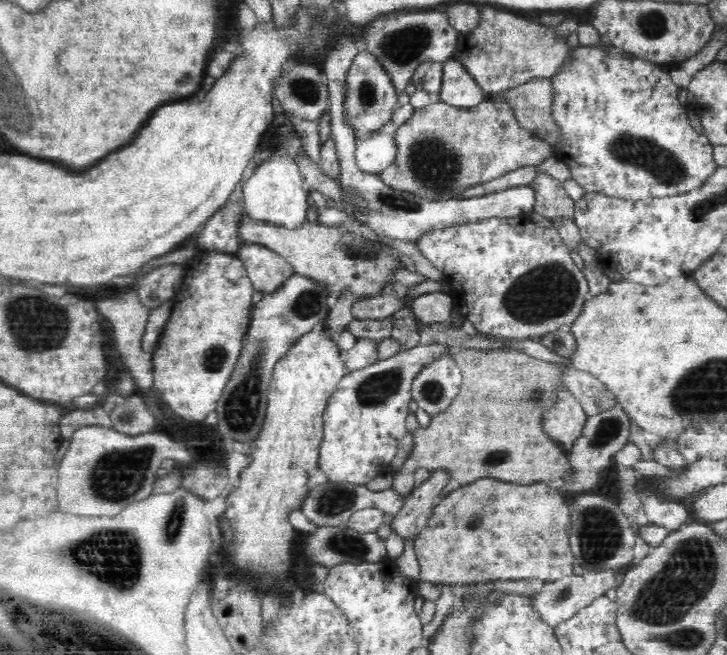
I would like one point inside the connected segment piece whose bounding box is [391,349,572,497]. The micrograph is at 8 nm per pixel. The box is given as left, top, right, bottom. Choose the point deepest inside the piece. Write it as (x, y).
(472, 439)

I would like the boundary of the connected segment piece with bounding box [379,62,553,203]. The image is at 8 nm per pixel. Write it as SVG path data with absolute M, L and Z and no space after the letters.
M426 62L414 70L412 84L430 94L428 106L415 109L412 116L394 132L397 145L394 164L379 177L394 190L409 192L430 203L461 200L466 188L484 184L520 167L537 166L553 157L553 147L535 138L513 118L505 103L486 96L472 108L456 108L440 100L443 63Z

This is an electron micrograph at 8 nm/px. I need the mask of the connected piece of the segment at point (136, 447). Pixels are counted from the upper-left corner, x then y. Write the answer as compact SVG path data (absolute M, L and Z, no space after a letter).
M101 425L78 428L58 468L58 510L76 516L116 516L128 504L140 502L152 494L153 484L158 480L156 470L162 460L171 458L189 469L200 457L195 449L188 449L160 432L130 436Z

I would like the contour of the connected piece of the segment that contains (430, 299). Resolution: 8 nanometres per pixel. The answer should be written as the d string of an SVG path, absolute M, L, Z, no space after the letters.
M429 292L411 302L411 310L422 324L446 322L452 315L453 300L447 293Z

